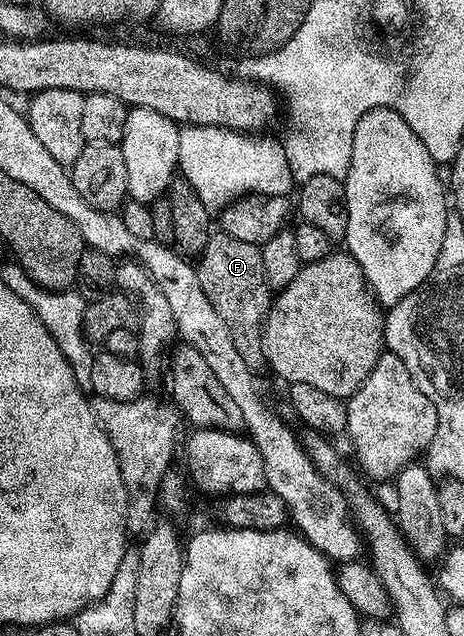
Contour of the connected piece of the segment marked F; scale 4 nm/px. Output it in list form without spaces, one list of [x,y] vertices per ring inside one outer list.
[[[221,233],[211,234],[208,245],[196,263],[200,285],[212,301],[216,313],[228,325],[232,341],[240,357],[251,369],[263,366],[262,357],[262,322],[272,302],[272,288],[264,277],[264,257],[261,246],[248,241],[236,241],[236,237]]]

